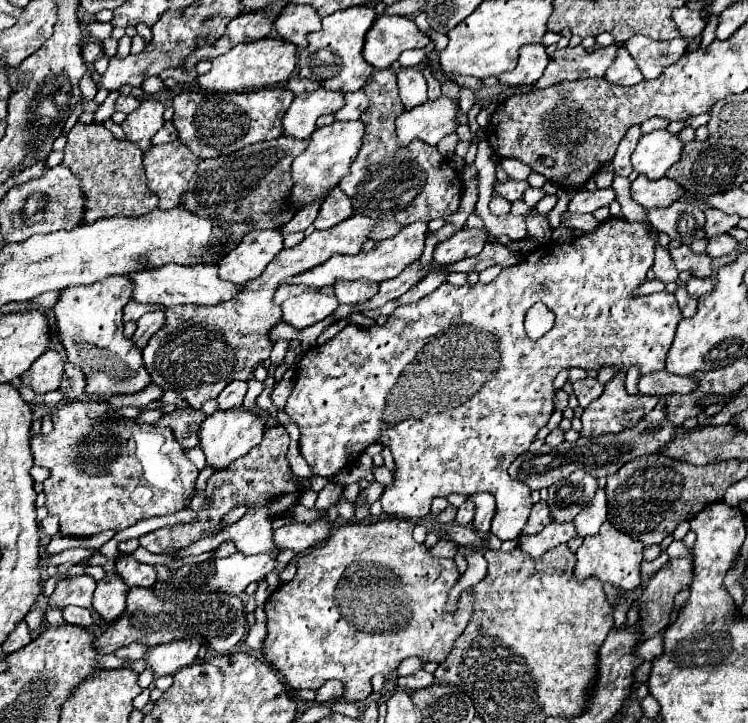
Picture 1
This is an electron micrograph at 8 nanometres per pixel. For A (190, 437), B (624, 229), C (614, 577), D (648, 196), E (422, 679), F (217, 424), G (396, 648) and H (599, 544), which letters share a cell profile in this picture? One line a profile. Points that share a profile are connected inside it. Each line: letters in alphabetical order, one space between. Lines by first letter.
A
B
C H
D
E
F
G

